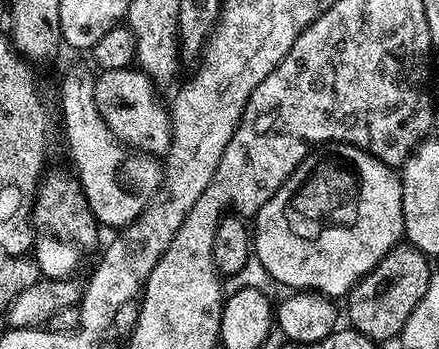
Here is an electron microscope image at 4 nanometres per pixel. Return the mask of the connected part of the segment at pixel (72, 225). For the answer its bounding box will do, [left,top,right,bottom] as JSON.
[32,180,100,281]

